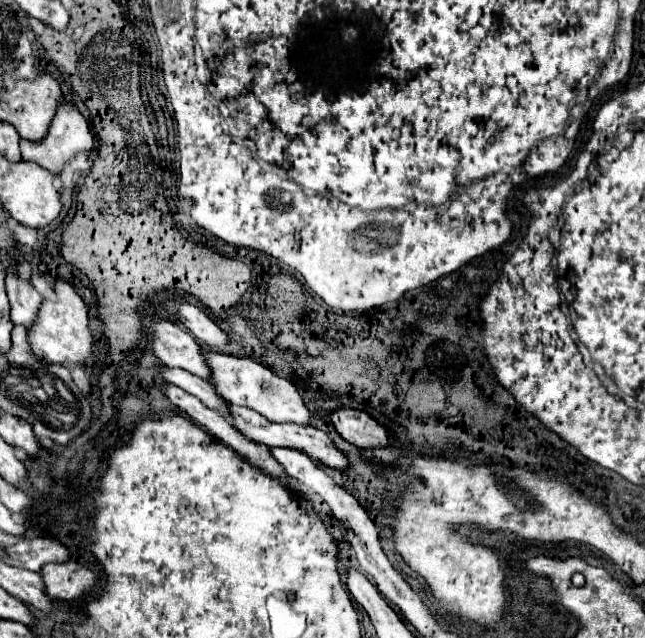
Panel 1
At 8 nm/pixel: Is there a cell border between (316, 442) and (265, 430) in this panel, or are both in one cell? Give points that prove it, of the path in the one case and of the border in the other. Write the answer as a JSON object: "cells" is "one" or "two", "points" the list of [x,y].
{"cells":"one","points":[[290,440]]}

